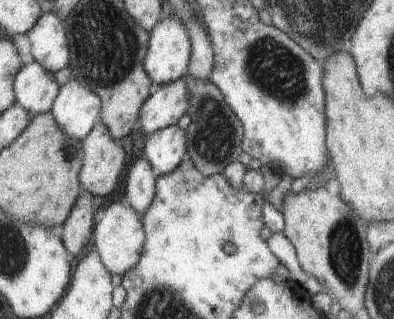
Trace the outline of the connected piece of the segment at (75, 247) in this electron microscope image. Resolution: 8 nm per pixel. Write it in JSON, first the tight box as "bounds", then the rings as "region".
{"bounds":[58,193,93,255],"region":[[[83,193],[77,199],[76,206],[73,207],[72,214],[58,228],[59,237],[64,241],[65,248],[68,249],[69,255],[77,255],[87,245],[91,235],[93,235],[93,208],[92,195]]]}

